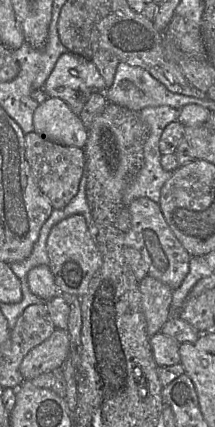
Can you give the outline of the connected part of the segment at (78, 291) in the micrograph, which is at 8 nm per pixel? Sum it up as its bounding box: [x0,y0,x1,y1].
[47,215,103,298]

